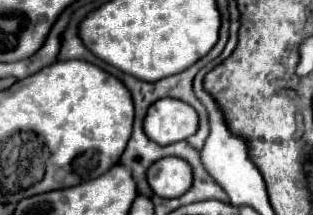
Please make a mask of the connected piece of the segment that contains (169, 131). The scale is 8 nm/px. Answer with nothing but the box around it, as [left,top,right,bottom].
[143,99,197,145]

